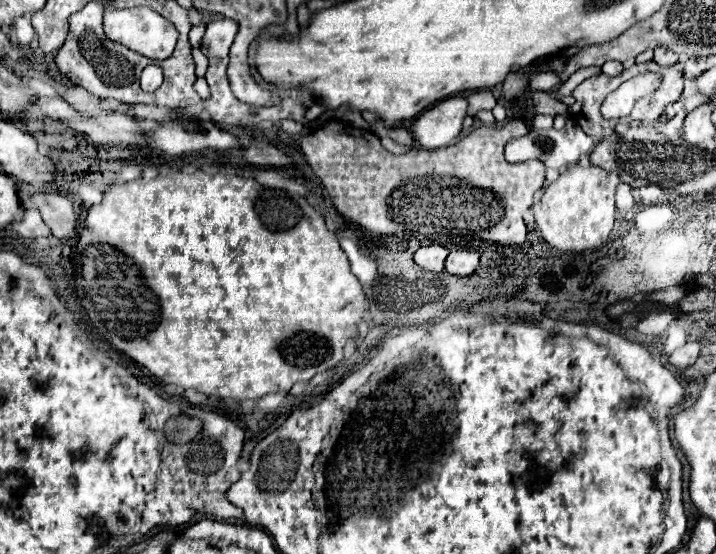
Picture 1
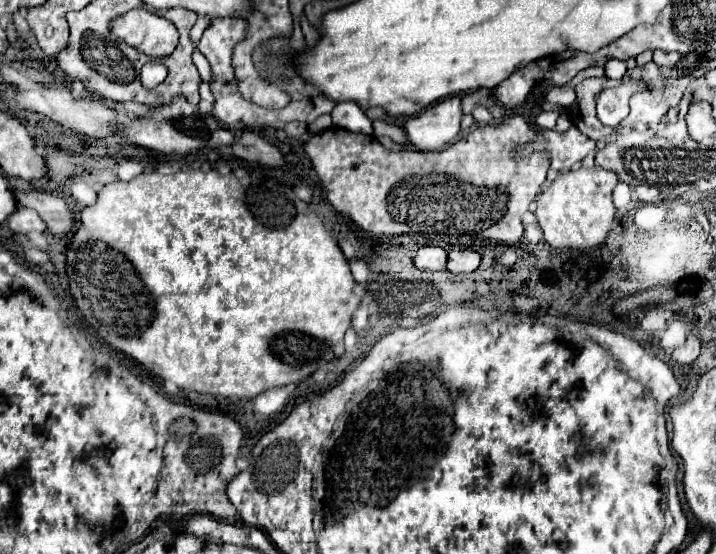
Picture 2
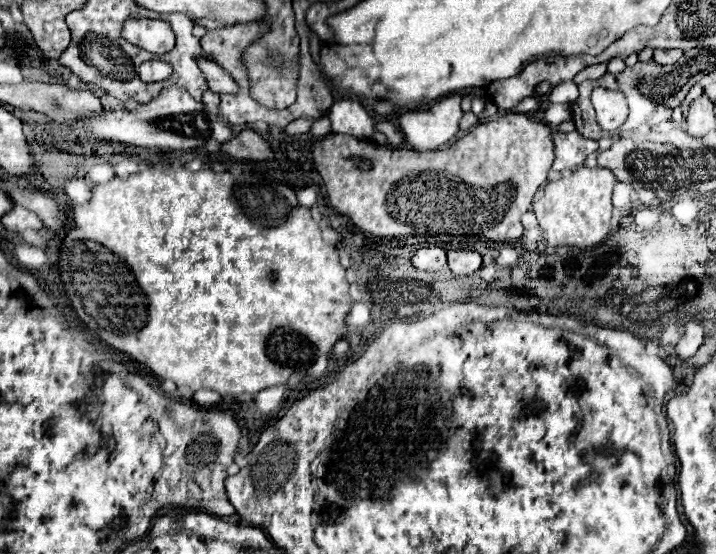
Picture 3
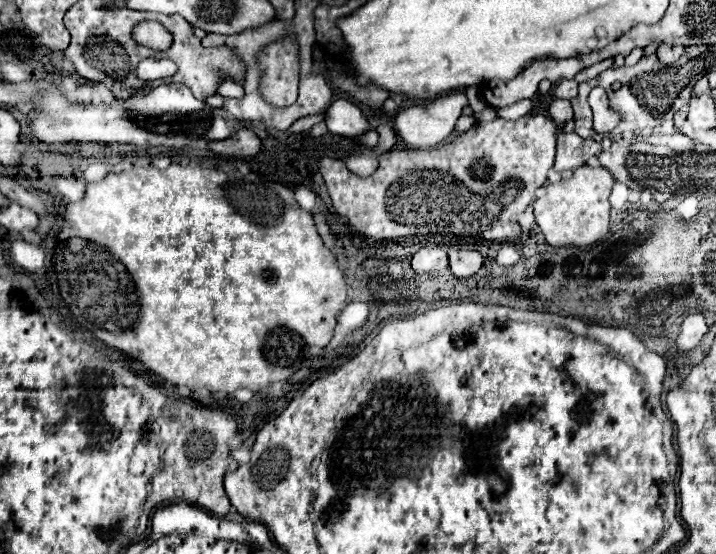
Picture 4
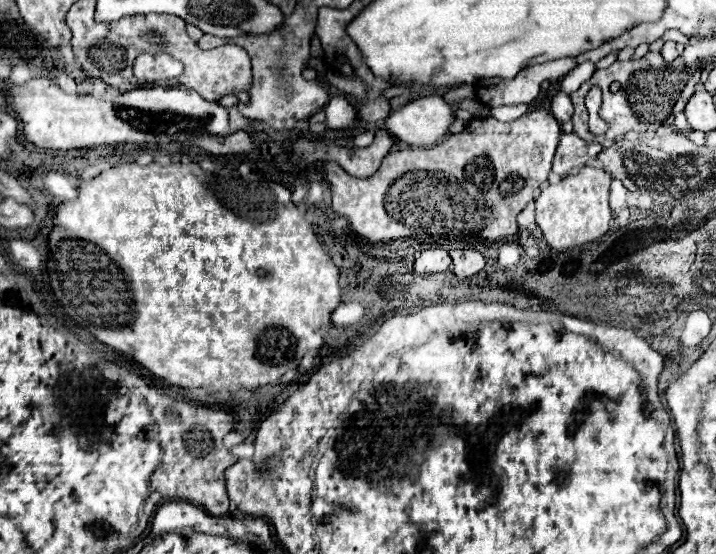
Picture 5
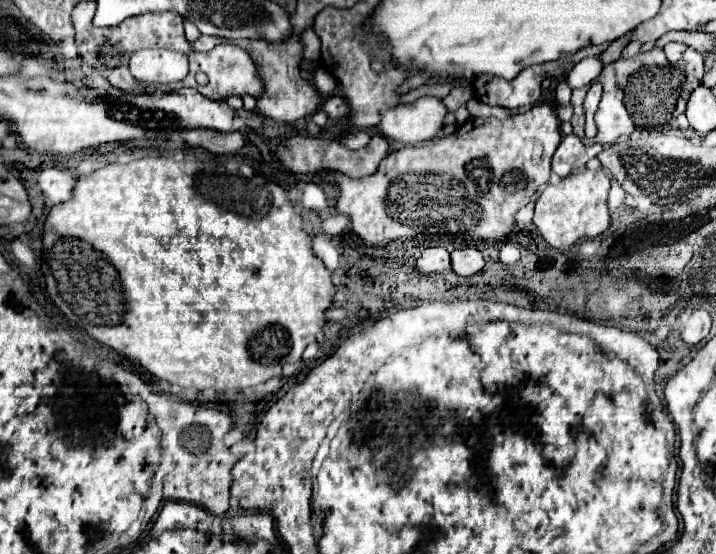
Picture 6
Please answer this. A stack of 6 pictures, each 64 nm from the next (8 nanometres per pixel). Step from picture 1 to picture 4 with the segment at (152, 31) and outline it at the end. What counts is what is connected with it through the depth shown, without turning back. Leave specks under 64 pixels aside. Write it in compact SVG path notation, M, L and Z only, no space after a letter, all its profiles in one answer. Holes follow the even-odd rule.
M140 22L132 30L132 38L150 50L168 50L172 34L160 22Z

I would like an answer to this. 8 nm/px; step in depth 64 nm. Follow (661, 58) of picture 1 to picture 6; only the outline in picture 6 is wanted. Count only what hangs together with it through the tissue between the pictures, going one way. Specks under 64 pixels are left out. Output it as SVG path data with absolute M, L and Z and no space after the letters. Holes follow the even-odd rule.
M670 42L670 44L664 46L664 52L666 52L666 58L668 58L670 64L674 64L682 56L684 50L686 50L686 46L680 44L680 42Z

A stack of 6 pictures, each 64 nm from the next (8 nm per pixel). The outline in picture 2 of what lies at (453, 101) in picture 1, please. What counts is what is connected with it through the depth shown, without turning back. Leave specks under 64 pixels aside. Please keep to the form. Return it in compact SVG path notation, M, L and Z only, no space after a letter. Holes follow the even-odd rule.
M450 98L432 110L420 114L418 118L408 118L404 130L408 134L408 142L414 144L422 152L442 150L460 132L462 118L462 102L460 98Z

